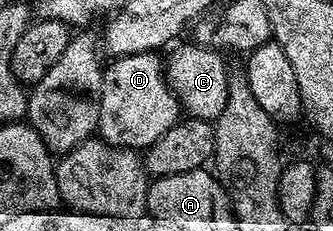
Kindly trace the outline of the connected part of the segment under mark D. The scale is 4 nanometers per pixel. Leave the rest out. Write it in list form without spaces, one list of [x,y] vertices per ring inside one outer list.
[[[156,52],[147,54],[128,54],[125,58],[116,58],[104,66],[104,79],[100,89],[100,111],[96,125],[99,137],[112,146],[122,146],[133,152],[147,151],[171,126],[182,118],[179,98],[172,92],[166,77],[166,66]]]

